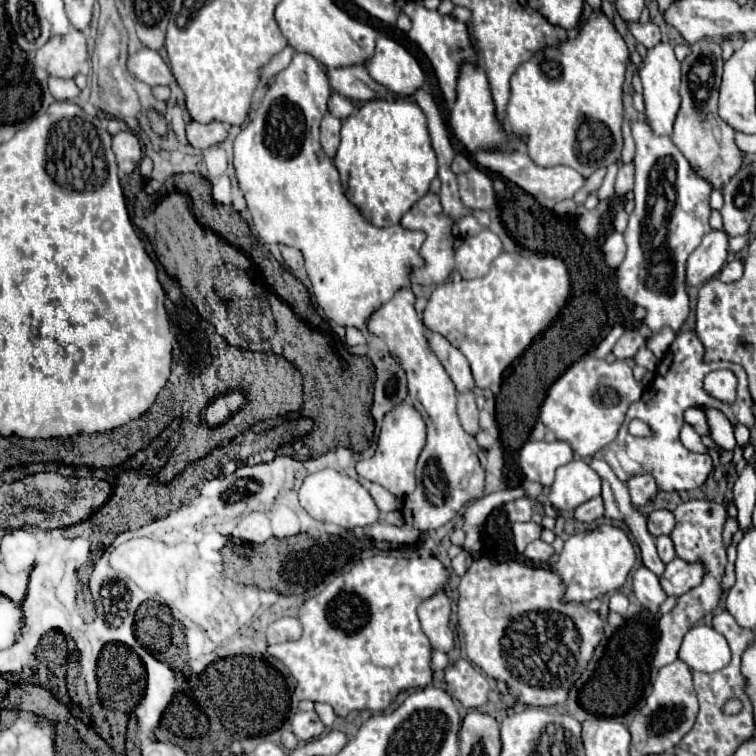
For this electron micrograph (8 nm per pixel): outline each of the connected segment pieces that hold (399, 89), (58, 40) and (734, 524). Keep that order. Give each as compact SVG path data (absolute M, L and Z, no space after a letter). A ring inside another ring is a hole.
M388 36L376 40L376 50L366 62L368 74L392 94L412 96L424 84L424 72L416 58Z
M70 30L66 36L52 36L44 48L36 52L34 64L44 68L54 78L74 78L86 62L86 36Z
M728 518L723 528L722 539L725 548L732 543L732 538L735 532L738 530L738 522L736 518Z

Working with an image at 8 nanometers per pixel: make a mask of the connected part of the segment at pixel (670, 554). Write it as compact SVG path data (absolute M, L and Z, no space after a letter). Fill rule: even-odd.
M658 536L658 538L656 538L656 546L658 546L658 554L660 554L660 558L662 558L664 564L668 564L670 560L676 558L674 544L672 544L670 536Z

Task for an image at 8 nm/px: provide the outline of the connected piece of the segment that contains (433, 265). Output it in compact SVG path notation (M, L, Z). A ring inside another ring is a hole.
M428 192L426 196L422 196L402 218L402 226L408 230L422 230L428 234L420 254L426 260L426 266L422 268L422 272L412 272L412 282L430 286L430 284L442 284L450 272L454 270L454 242L456 242L456 222L452 218L448 218L442 212L440 206L440 198L434 192Z

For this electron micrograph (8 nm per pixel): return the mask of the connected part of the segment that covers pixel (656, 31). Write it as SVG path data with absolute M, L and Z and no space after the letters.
M648 22L648 24L628 24L628 28L634 34L634 38L640 44L644 44L646 48L654 48L660 42L660 36L662 36L660 28L652 22Z

